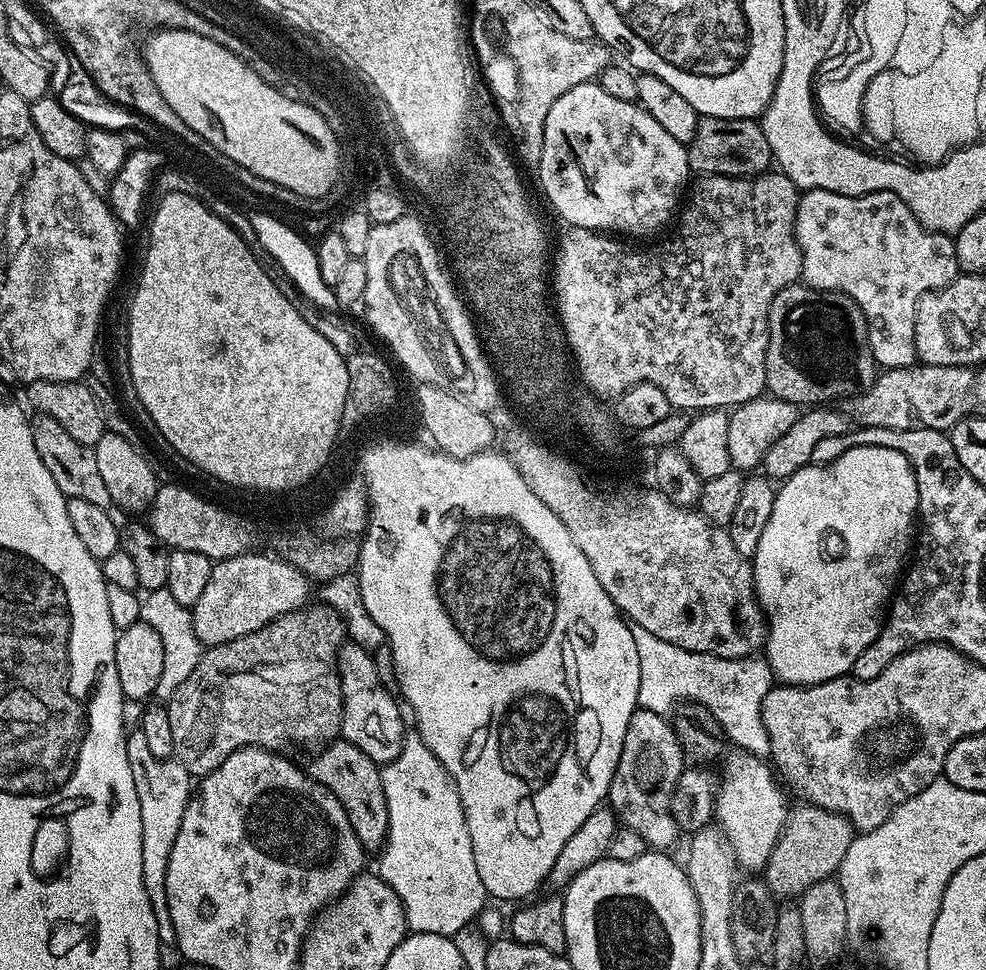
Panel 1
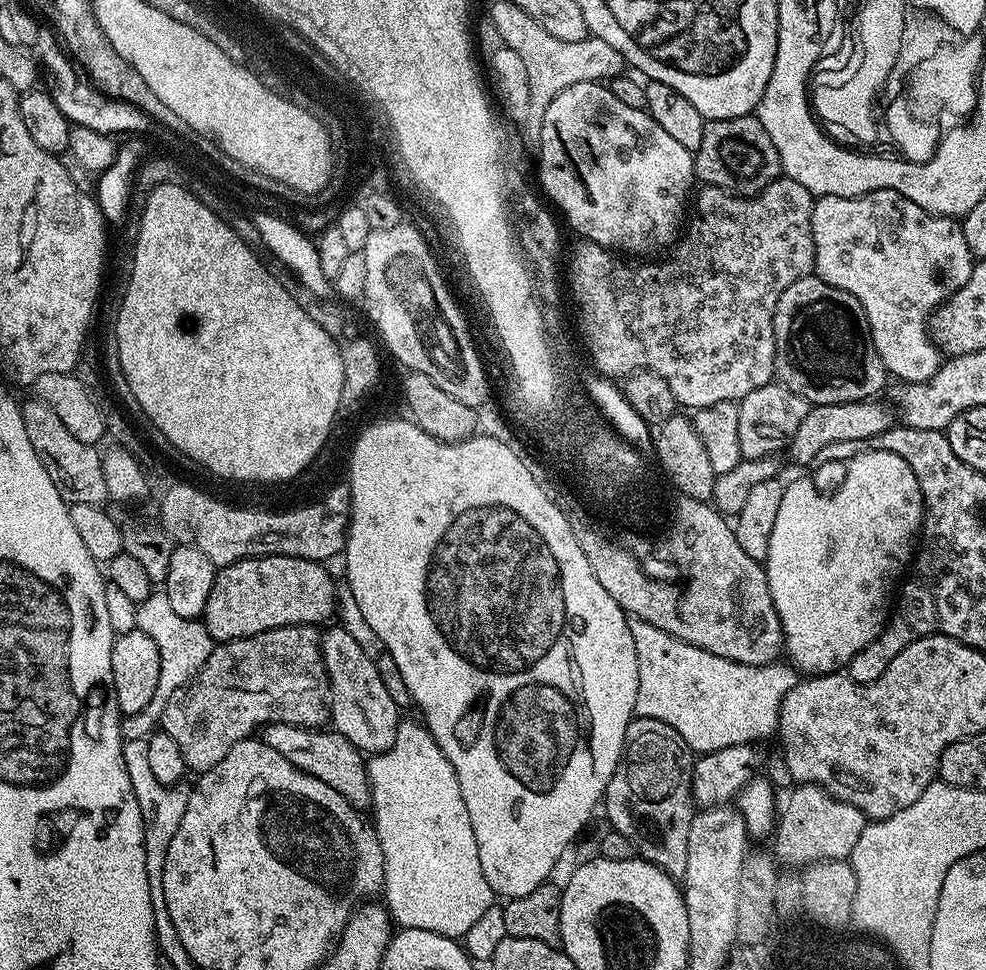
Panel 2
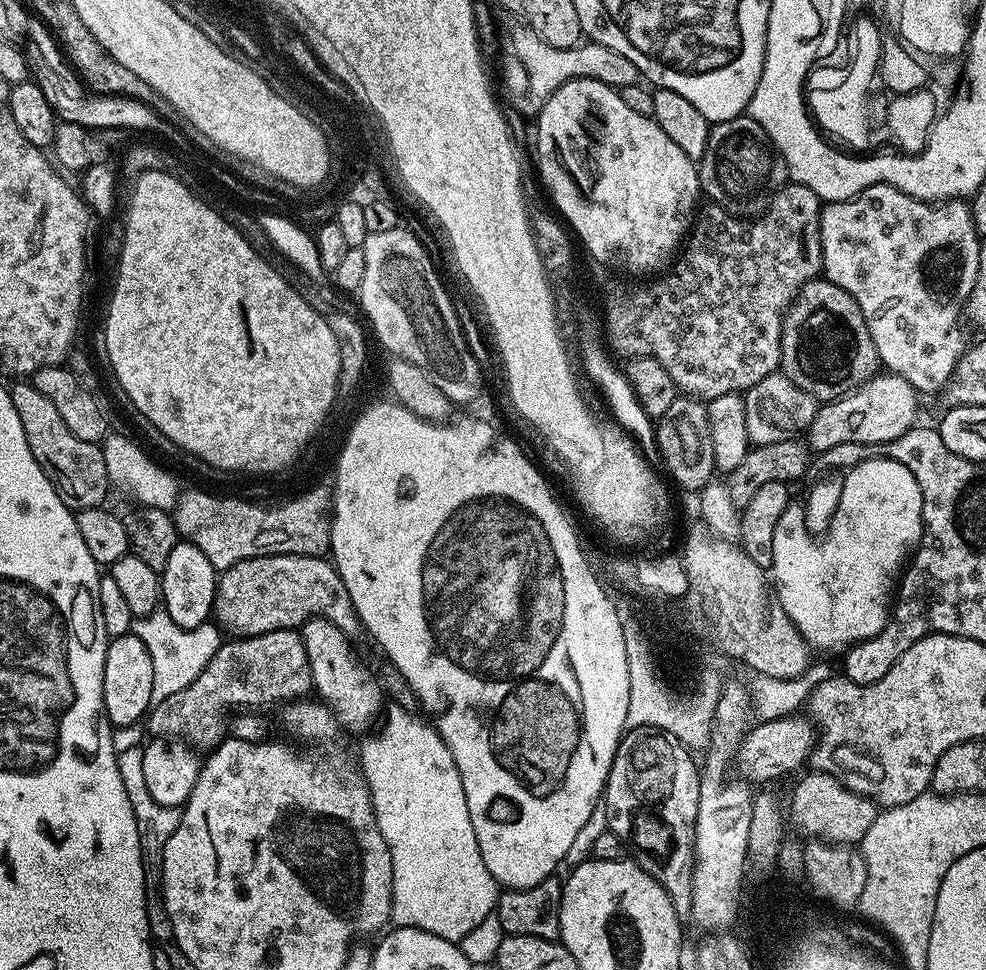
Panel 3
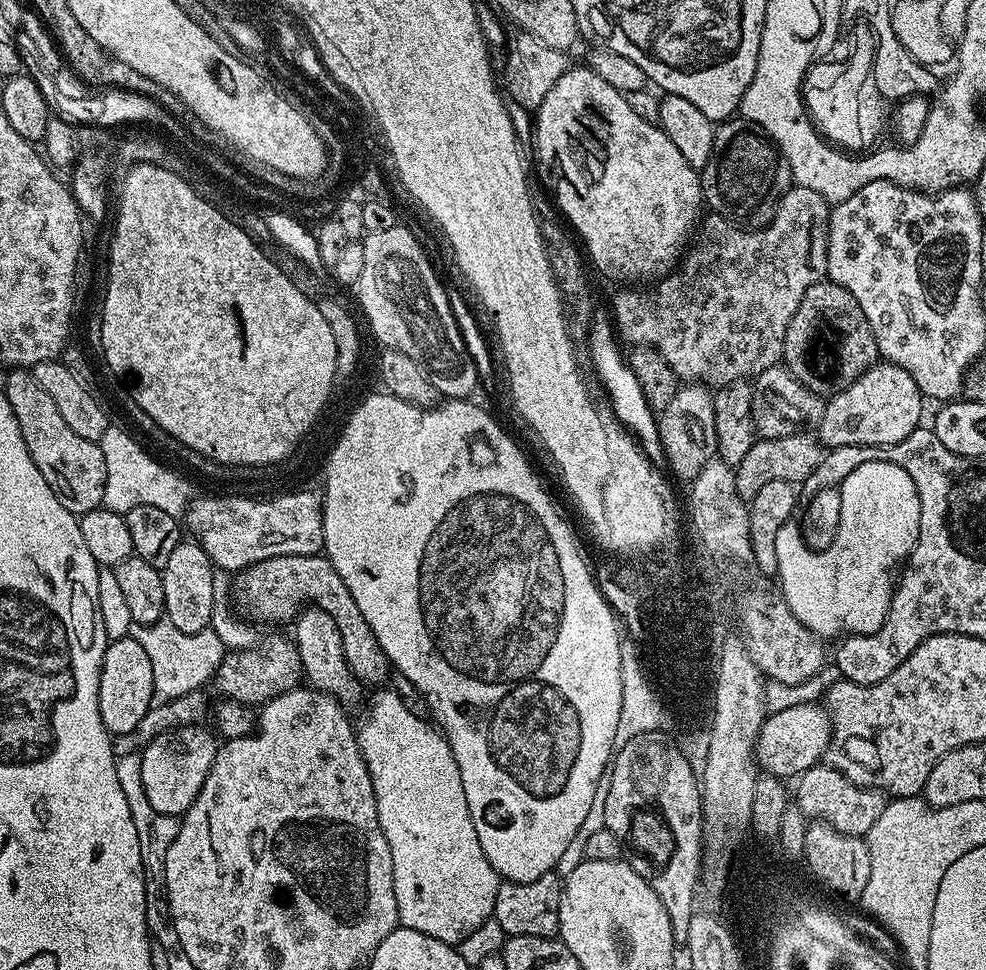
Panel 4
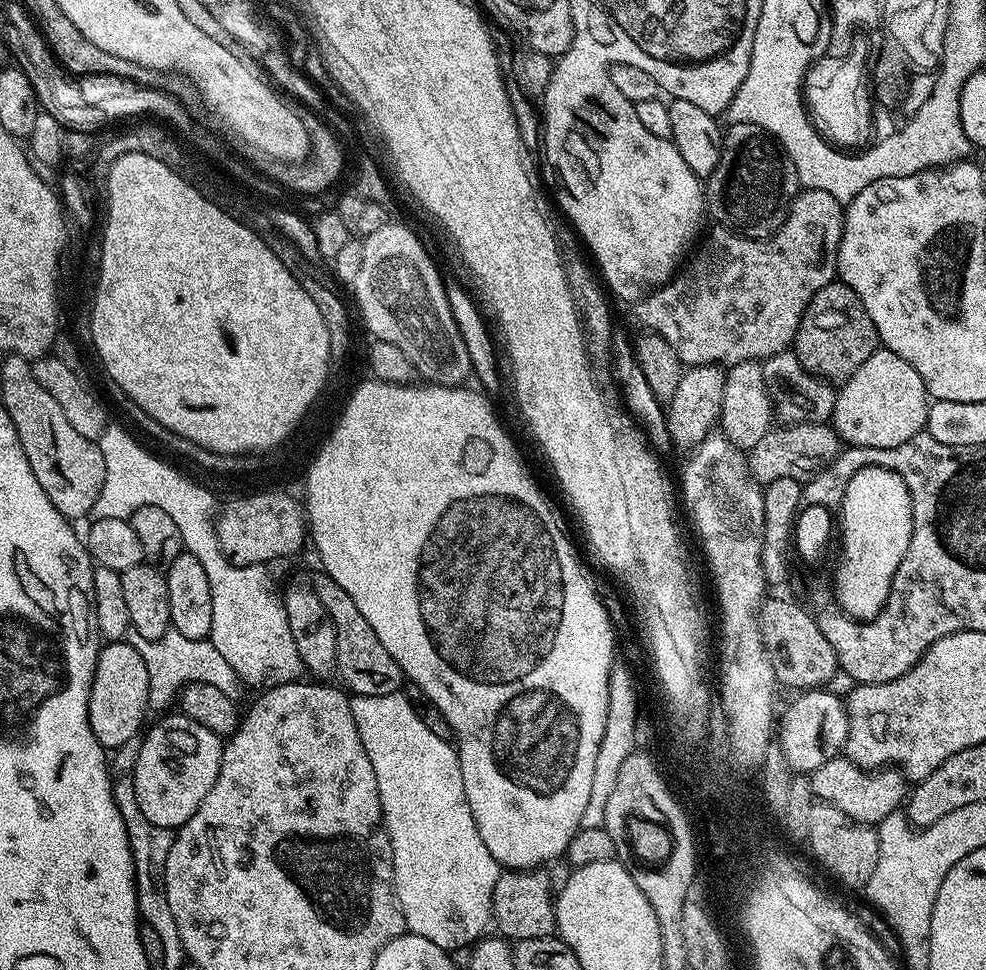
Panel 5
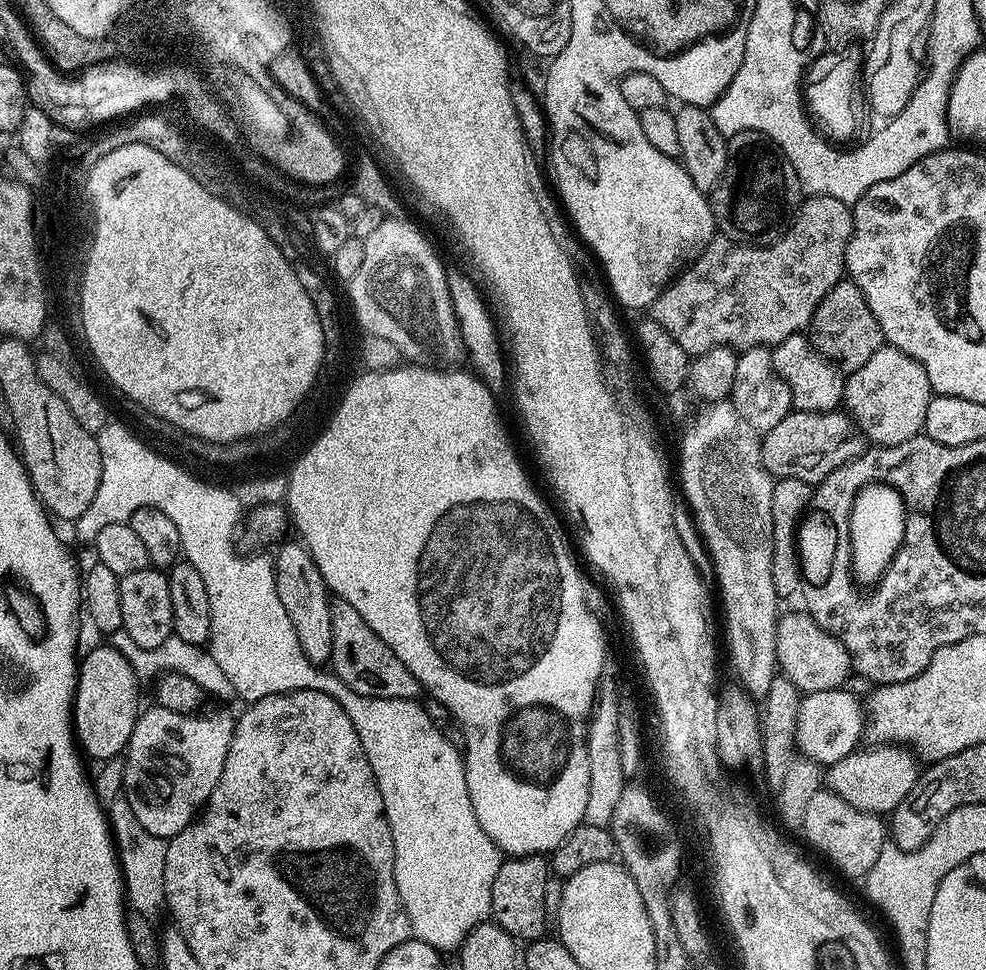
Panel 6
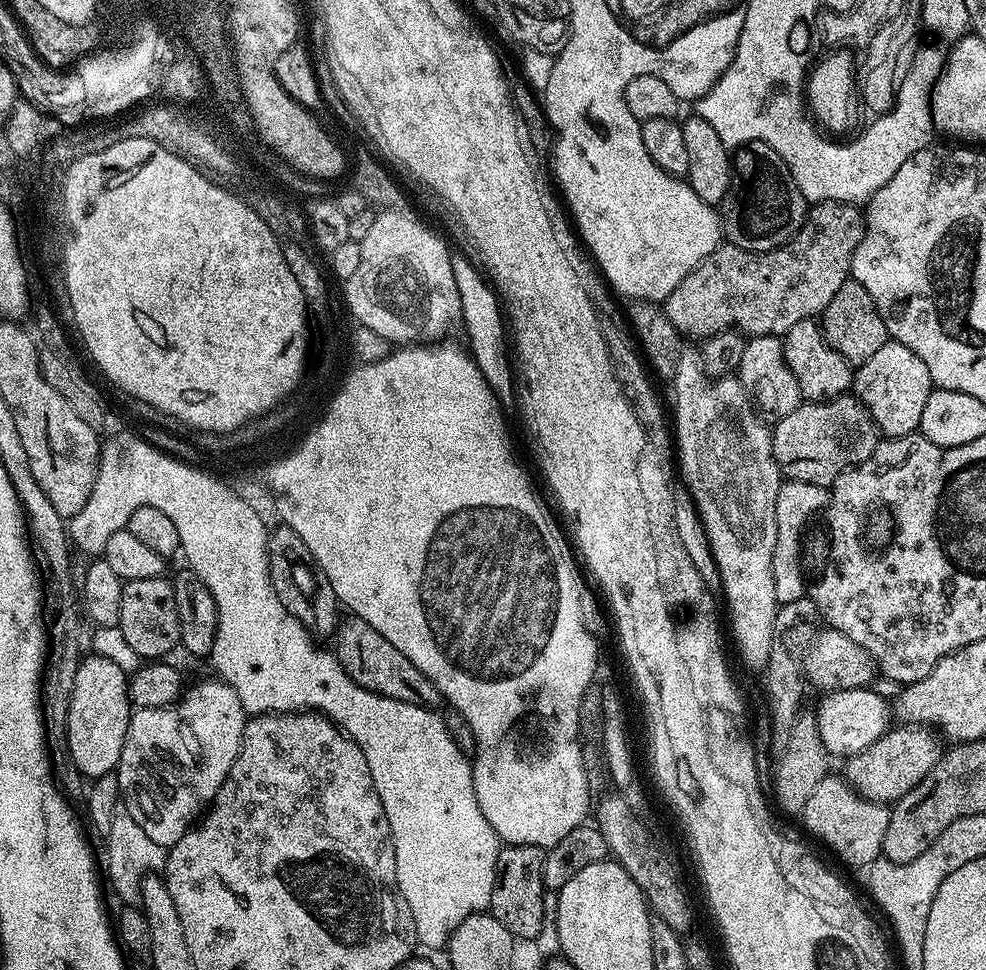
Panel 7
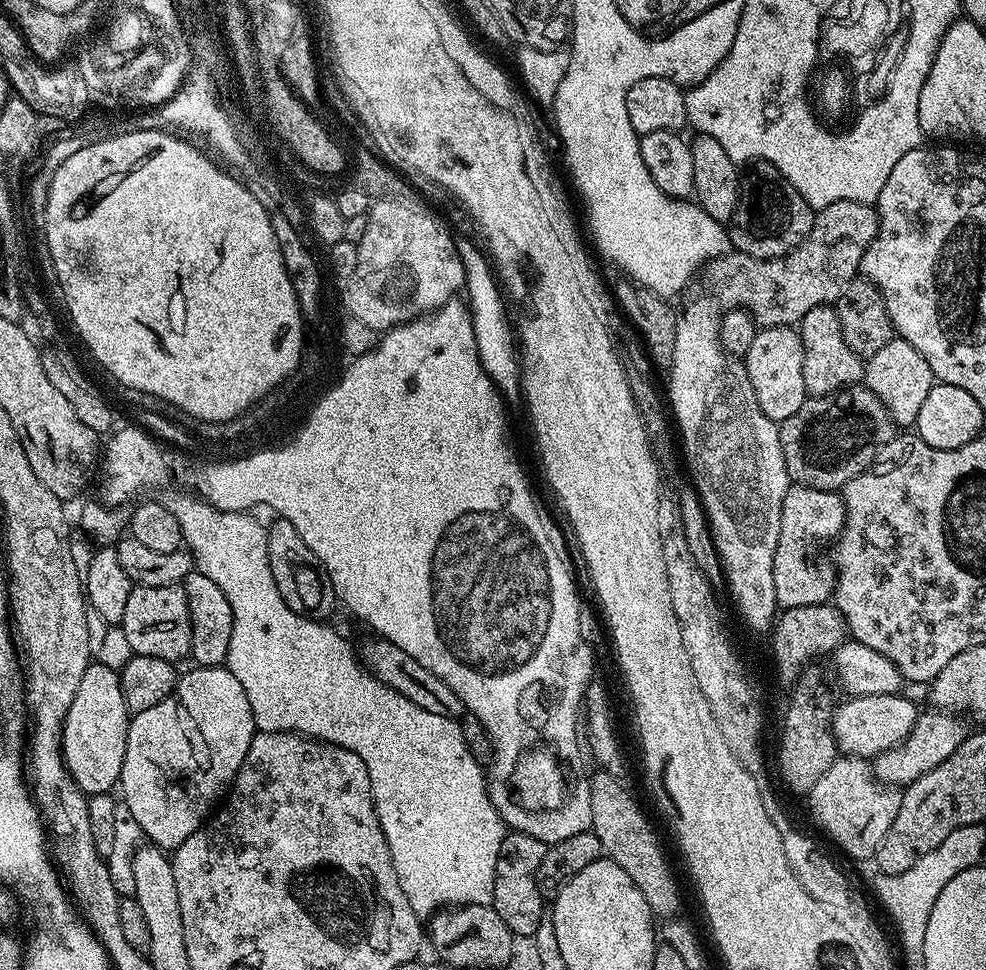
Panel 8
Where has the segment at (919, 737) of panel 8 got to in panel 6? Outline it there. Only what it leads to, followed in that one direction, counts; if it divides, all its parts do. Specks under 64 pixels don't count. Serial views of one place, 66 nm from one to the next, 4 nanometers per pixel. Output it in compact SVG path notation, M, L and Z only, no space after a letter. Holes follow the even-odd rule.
M898 744L866 748L831 764L826 772L827 787L858 810L890 814L908 797L910 790L914 790L916 781L920 779L917 757L907 747Z

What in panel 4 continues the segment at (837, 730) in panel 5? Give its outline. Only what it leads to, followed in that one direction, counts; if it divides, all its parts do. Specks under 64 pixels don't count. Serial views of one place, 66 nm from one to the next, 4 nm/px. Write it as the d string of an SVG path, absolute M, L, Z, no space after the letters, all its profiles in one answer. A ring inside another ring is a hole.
M816 702L790 706L789 709L765 715L754 759L767 775L796 778L823 761L831 737L832 720L827 708Z

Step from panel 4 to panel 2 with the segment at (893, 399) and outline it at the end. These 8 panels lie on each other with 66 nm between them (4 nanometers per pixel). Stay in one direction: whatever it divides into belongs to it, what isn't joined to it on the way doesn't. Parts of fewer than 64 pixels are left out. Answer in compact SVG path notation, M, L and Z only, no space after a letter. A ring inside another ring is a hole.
M879 399L859 400L858 402L846 402L845 404L818 404L809 407L802 426L794 430L791 440L786 445L786 452L792 455L796 464L808 464L819 461L822 450L833 442L854 442L874 438L882 434L887 428L893 427L893 409L887 403L879 404ZM888 408L889 409L888 409ZM892 411L892 412L891 412Z

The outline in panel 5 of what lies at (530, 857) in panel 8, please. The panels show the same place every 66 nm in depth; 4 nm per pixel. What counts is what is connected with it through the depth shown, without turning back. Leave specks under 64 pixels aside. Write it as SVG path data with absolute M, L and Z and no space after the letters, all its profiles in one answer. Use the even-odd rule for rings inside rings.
M501 871L498 882L494 882L492 924L495 931L509 942L553 935L556 932L556 906L547 871Z

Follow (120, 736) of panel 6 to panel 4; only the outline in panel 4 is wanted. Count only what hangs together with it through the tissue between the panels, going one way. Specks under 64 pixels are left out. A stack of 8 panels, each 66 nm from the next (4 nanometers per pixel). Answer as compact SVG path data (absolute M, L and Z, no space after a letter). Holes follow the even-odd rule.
M131 634L111 641L102 658L98 686L98 710L108 733L112 736L131 736L138 722L142 722L142 718L146 718L146 714L153 708L153 694L154 666L150 666L150 658L146 655L146 650L142 650L142 642L138 642Z

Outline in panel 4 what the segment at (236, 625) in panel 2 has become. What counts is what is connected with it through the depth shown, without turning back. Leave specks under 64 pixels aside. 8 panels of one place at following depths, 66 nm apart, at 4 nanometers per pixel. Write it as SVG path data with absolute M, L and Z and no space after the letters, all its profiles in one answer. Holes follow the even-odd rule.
M279 556L266 558L249 568L241 568L230 580L230 600L241 617L249 621L257 620L260 624L284 624L295 621L296 617L311 606L326 610L330 618L334 618L334 626L338 626L338 634L342 634L342 646L346 654L346 662L361 685L384 684L390 680L388 655L378 646L378 638L374 638L374 630L370 630L370 622L362 618L362 610L358 610L358 602L354 602L354 594L346 590L346 582L338 578L338 570L329 562L327 556Z

